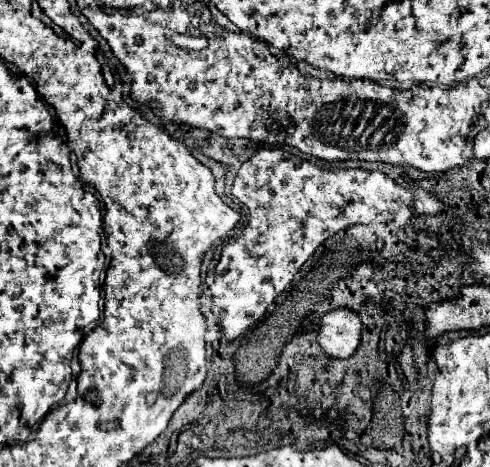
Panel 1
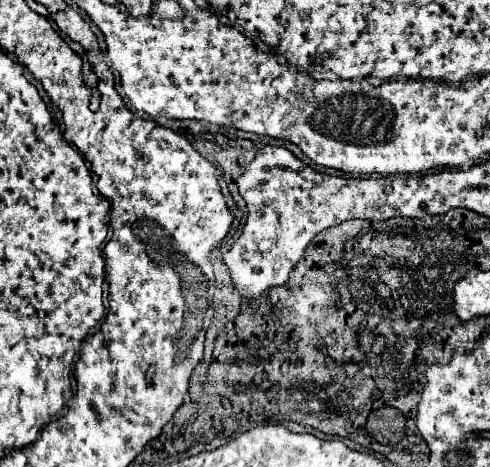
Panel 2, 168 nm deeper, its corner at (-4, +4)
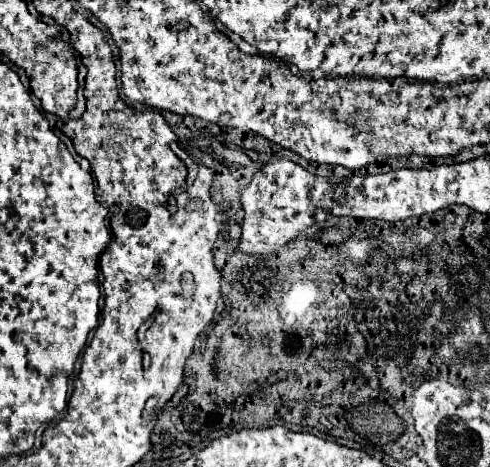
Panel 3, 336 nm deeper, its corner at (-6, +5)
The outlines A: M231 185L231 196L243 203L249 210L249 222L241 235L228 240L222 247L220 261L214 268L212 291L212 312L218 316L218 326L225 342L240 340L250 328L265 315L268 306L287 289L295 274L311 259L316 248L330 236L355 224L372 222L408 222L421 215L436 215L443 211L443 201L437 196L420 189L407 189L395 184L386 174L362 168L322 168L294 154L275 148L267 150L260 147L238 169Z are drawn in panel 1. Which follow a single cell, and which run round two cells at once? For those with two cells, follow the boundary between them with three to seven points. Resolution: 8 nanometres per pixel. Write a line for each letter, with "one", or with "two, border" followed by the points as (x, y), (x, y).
A: one

